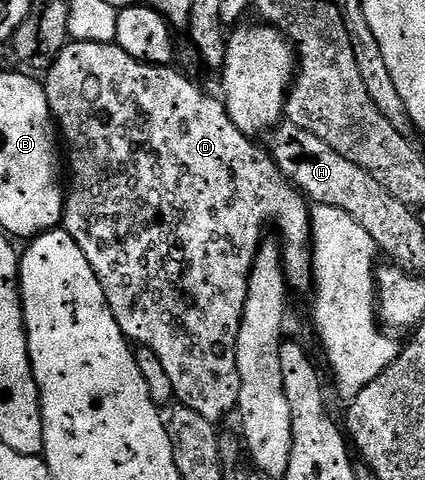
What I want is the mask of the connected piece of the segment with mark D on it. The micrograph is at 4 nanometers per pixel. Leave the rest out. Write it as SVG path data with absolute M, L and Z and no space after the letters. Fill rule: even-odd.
M72 41L58 55L58 59L46 71L48 81L43 82L44 94L48 96L48 107L52 111L55 124L58 126L59 136L68 144L68 161L66 157L66 169L72 172L72 178L67 178L66 181L66 196L64 198L64 220L62 228L71 235L74 243L78 243L78 247L82 247L82 255L86 255L86 259L90 263L90 267L94 267L94 275L98 275L98 283L102 283L102 291L106 295L106 299L110 303L110 311L114 315L114 319L118 323L118 327L124 332L125 337L129 342L135 343L137 346L152 349L154 355L158 355L158 359L162 359L162 368L165 369L166 375L170 375L170 383L174 383L174 398L179 404L190 407L190 411L198 411L198 415L202 415L205 419L210 419L217 423L223 422L222 419L228 412L237 408L240 399L240 376L236 370L236 336L240 330L242 323L242 311L246 307L246 295L248 294L248 280L250 279L250 271L252 264L256 258L256 252L260 246L262 238L265 236L264 224L267 221L272 221L276 217L276 225L280 228L279 236L282 238L282 248L284 251L284 259L286 262L286 272L288 274L288 284L293 290L304 289L313 284L312 269L314 262L312 260L312 215L310 212L309 202L306 200L300 190L295 189L287 179L282 175L282 171L276 166L272 160L272 154L267 148L256 149L257 142L253 138L245 137L242 131L238 131L238 127L234 127L234 123L230 119L230 115L224 109L223 100L219 96L211 97L208 93L203 93L194 82L188 77L183 77L176 70L176 67L165 67L162 65L148 65L145 61L134 59L130 55L126 55L126 51L122 51L122 47L118 47L115 43L107 45L106 43L82 43L81 41Z

